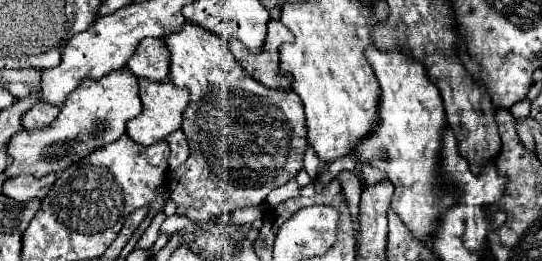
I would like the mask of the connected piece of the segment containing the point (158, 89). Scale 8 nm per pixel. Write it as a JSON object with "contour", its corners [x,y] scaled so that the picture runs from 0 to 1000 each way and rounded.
{"contour":[[[255,299],[258,322],[258,375],[262,375],[262,429],[258,444],[244,452],[232,483],[232,513],[262,559],[280,559],[303,536],[317,498],[336,483],[336,429],[351,398],[351,360],[343,337],[325,337],[317,314],[280,314],[269,299]]]}

